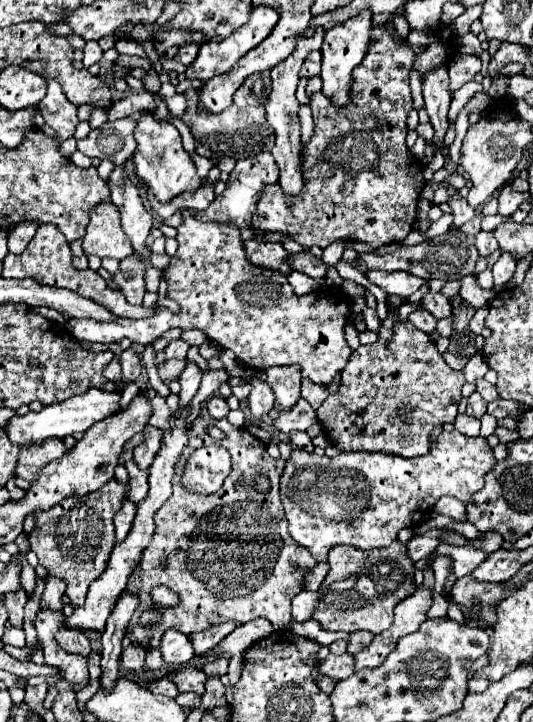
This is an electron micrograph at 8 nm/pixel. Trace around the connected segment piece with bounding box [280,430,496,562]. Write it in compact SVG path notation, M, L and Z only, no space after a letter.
M458 430L442 432L438 442L432 442L426 456L408 460L394 454L370 452L340 452L336 458L328 458L296 448L280 478L280 494L288 520L288 534L294 542L308 548L318 562L326 562L328 552L338 544L348 544L360 550L386 548L398 538L402 528L414 528L424 516L428 516L442 496L454 496L464 504L470 502L472 494L484 488L484 476L494 468L494 464L496 458L484 438L470 438Z

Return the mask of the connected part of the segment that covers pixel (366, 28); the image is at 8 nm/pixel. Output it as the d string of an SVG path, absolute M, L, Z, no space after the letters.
M364 10L358 16L346 20L344 24L332 26L322 44L322 92L332 98L336 106L346 106L350 102L350 82L352 82L352 70L364 60L368 46L370 46L370 34L372 34L372 12Z

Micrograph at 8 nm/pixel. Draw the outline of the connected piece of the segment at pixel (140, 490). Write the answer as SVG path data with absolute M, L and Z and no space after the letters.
M134 460L126 462L126 470L128 470L128 478L130 478L130 500L134 500L138 504L138 502L142 502L142 498L146 498L148 474L146 474L146 470L140 470Z

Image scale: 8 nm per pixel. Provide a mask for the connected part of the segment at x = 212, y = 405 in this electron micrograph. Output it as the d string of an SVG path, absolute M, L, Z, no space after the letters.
M212 396L212 398L208 398L206 408L208 408L208 414L210 414L212 418L222 418L222 416L226 416L226 414L230 412L226 400L220 398L220 396Z

